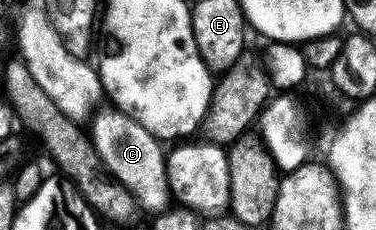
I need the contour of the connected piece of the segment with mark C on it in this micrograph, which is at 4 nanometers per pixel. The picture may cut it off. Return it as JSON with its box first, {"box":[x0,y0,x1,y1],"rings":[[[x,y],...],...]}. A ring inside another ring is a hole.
{"box":[90,107,174,214],"rings":[[[101,107],[90,120],[90,139],[105,169],[113,181],[123,184],[132,192],[143,211],[145,208],[151,214],[156,214],[167,209],[174,197],[172,189],[168,187],[168,162],[165,149],[160,149],[163,148],[161,141],[149,134],[134,117],[115,107],[107,107]]]}

